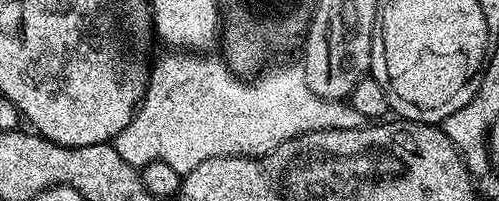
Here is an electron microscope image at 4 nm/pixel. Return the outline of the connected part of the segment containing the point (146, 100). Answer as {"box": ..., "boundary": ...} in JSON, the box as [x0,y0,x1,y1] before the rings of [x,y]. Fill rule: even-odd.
{"box":[111,50,367,176],"boundary":[[[173,50],[170,56],[152,65],[149,85],[145,96],[137,105],[131,122],[114,136],[111,143],[132,168],[138,170],[151,162],[167,162],[171,170],[186,176],[199,162],[216,156],[265,156],[275,150],[285,140],[302,132],[315,130],[359,130],[366,127],[367,121],[359,110],[355,110],[345,100],[319,98],[311,86],[307,86],[305,69],[300,63],[289,64],[286,68],[273,68],[262,71],[252,82],[234,76],[224,62],[212,64],[204,60],[204,55],[189,50]]]}

